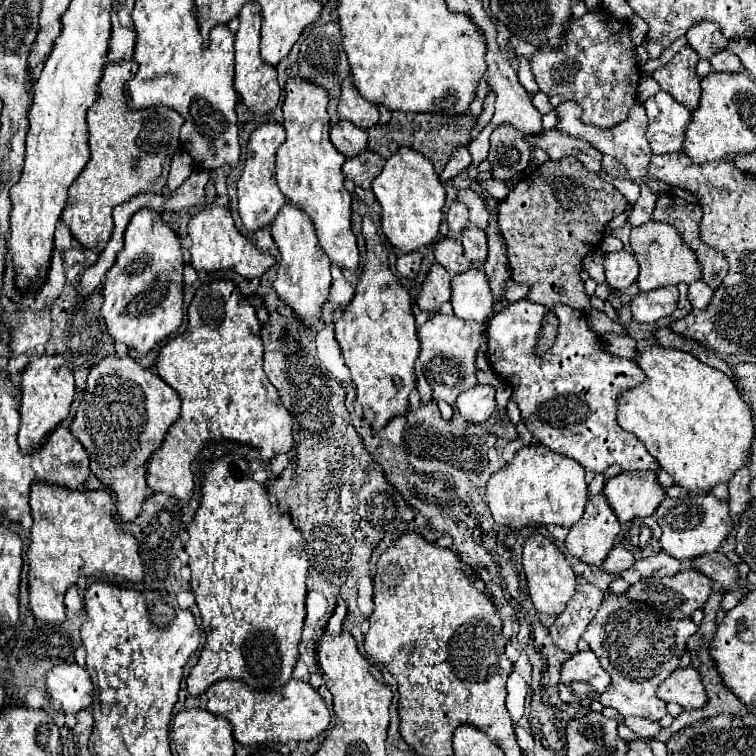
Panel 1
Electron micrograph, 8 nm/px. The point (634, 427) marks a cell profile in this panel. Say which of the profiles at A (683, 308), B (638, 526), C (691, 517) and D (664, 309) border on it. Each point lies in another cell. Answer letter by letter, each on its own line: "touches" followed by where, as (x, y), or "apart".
A: apart
B: apart
C: touches (700, 494)
D: apart

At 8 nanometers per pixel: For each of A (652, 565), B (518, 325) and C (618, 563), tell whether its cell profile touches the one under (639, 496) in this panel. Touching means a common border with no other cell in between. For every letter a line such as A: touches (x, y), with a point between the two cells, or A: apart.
A: apart
B: touches (640, 470)
C: apart

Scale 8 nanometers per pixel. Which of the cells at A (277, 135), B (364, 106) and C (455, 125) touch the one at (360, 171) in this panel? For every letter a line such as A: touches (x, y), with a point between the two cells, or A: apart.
A: apart
B: apart
C: touches (376, 153)

